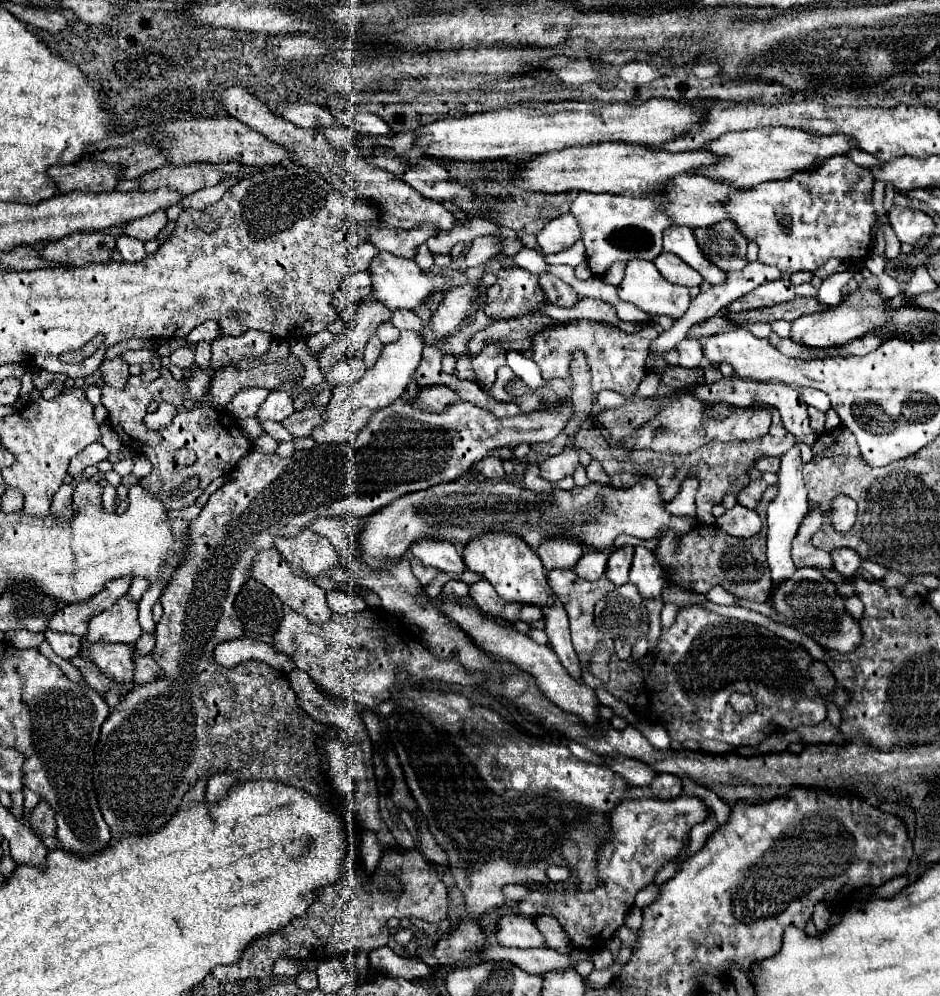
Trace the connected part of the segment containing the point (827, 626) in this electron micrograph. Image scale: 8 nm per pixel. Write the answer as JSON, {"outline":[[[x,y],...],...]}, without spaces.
{"outline":[[[804,567],[796,569],[796,573],[768,597],[768,605],[776,609],[780,615],[788,615],[794,621],[794,627],[804,635],[812,637],[822,649],[834,653],[852,653],[862,645],[862,627],[860,621],[854,619],[844,605],[844,597],[836,591],[836,583],[828,581],[818,569]]]}

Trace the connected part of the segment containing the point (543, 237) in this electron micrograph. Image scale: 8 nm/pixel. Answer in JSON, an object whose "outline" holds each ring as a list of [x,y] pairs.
{"outline":[[[572,213],[552,219],[538,233],[538,245],[544,255],[552,255],[552,253],[560,253],[564,249],[570,249],[576,239],[580,239],[580,227],[578,227]]]}

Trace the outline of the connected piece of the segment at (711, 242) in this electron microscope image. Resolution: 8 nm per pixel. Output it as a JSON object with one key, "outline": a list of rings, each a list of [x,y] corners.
{"outline":[[[720,221],[710,227],[694,229],[696,241],[706,257],[724,271],[740,271],[746,259],[748,239],[730,221]]]}

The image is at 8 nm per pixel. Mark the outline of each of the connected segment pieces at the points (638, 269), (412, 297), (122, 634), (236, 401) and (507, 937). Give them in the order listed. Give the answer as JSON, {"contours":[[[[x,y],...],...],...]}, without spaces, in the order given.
{"contours":[[[[634,259],[626,263],[626,273],[622,283],[616,287],[618,295],[622,301],[634,303],[638,309],[650,313],[650,315],[668,315],[672,319],[678,319],[684,315],[684,311],[690,305],[690,293],[686,287],[674,285],[670,281],[666,281],[654,267],[652,261],[642,261],[642,259]]],[[[382,251],[380,255],[376,255],[376,259],[370,265],[370,273],[372,273],[372,287],[374,287],[374,295],[378,297],[378,301],[382,301],[388,309],[418,309],[432,293],[442,293],[446,289],[452,287],[452,281],[440,281],[440,273],[434,271],[422,271],[416,261],[410,259],[402,259],[396,255],[390,255],[386,251]]],[[[128,597],[118,599],[110,609],[90,619],[92,631],[84,637],[82,659],[90,661],[88,647],[94,643],[134,643],[142,635],[138,623],[138,605]]],[[[246,387],[246,389],[240,389],[232,401],[228,403],[226,411],[236,417],[236,419],[244,419],[244,417],[256,417],[258,413],[258,407],[266,401],[270,391],[266,389],[256,389],[256,387]]],[[[504,915],[498,923],[498,943],[504,947],[544,947],[544,937],[532,919],[522,915]]]]}

